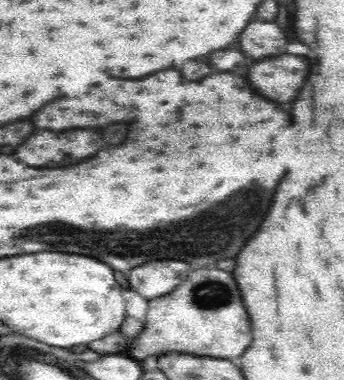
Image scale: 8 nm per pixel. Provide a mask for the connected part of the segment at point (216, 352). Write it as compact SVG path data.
M201 268L191 270L188 278L181 282L172 292L150 299L145 314L143 329L136 334L128 346L129 356L136 361L144 361L148 356L164 354L193 354L196 357L222 358L238 361L252 342L248 313L241 301L240 289L237 288L233 274L219 268Z

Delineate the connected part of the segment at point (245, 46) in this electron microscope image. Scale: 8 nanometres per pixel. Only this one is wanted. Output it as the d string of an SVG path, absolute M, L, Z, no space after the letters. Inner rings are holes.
M254 20L238 38L240 50L252 58L286 54L286 44L288 38L284 36L284 30L274 21Z

